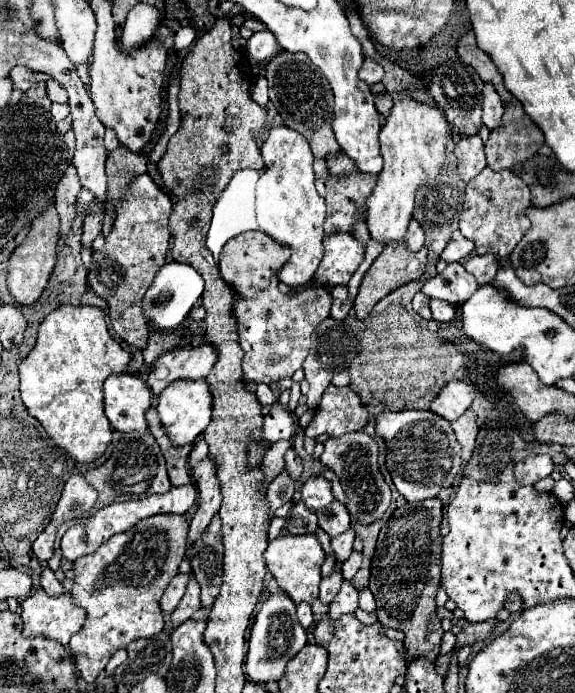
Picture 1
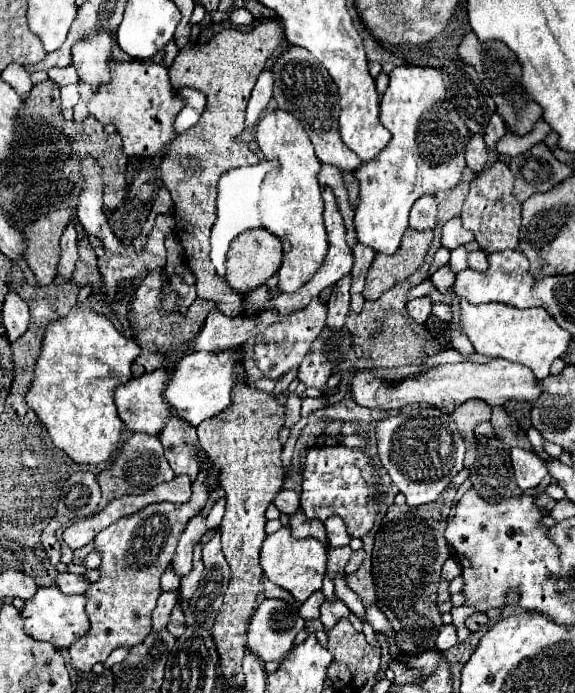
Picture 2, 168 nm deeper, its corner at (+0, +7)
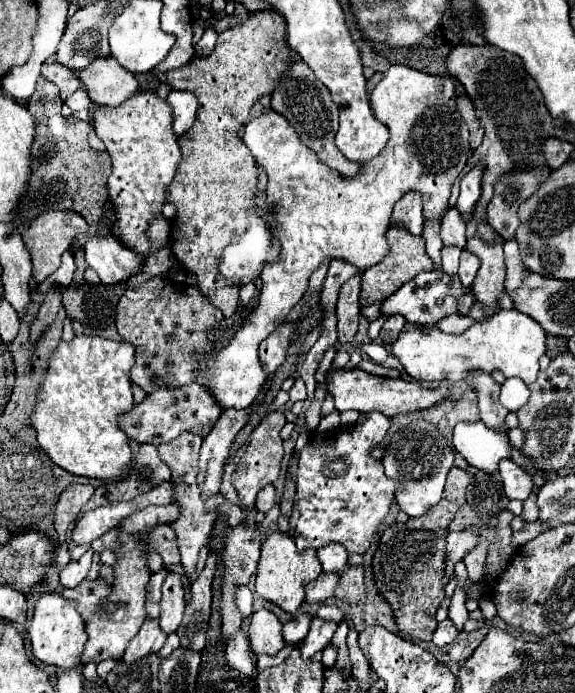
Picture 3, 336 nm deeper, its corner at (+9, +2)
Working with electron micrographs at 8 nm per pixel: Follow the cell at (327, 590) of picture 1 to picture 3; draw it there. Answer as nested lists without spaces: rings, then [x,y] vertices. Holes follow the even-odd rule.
[[[301,613],[295,619],[291,619],[289,623],[285,623],[283,625],[283,637],[285,637],[285,641],[291,643],[291,645],[303,641],[305,635],[309,633],[309,621],[311,621],[311,615],[309,613]]]

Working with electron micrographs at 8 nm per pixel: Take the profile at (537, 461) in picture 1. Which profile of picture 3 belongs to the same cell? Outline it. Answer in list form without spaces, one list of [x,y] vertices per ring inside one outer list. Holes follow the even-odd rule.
[[[503,459],[499,463],[499,473],[501,473],[501,479],[503,479],[505,495],[509,499],[525,501],[529,497],[529,493],[533,491],[533,477],[525,469],[511,463],[511,459]]]

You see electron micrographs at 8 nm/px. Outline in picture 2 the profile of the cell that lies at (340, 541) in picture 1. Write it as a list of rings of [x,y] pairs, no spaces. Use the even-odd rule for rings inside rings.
[[[350,546],[330,550],[330,552],[328,552],[328,566],[326,566],[326,574],[328,574],[330,578],[336,578],[338,574],[344,574],[344,568],[346,568],[346,564],[348,564],[348,558],[350,558],[350,556],[352,556]]]

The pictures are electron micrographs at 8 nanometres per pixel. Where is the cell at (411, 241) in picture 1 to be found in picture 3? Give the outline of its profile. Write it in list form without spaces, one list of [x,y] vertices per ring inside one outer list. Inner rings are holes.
[[[407,193],[399,199],[391,215],[391,227],[403,227],[411,231],[411,235],[421,235],[425,225],[425,215],[421,209],[419,193]]]

